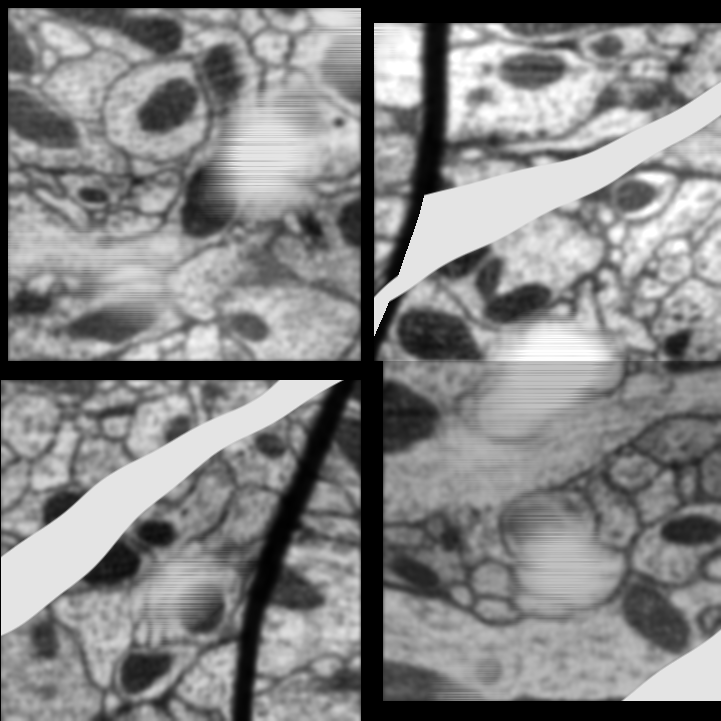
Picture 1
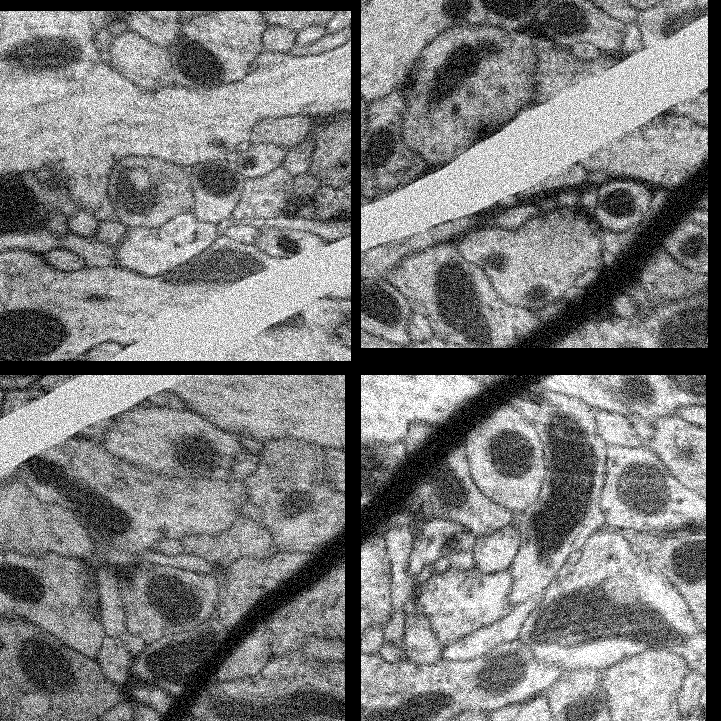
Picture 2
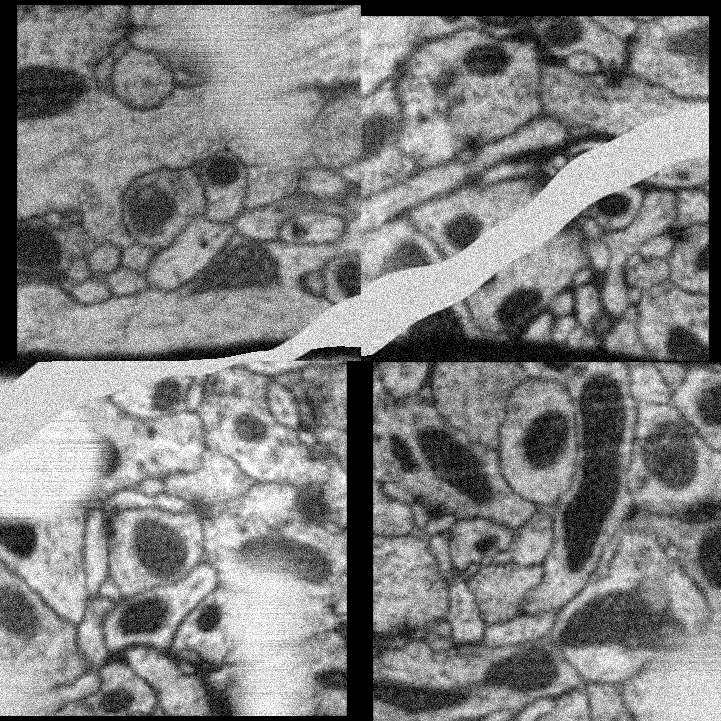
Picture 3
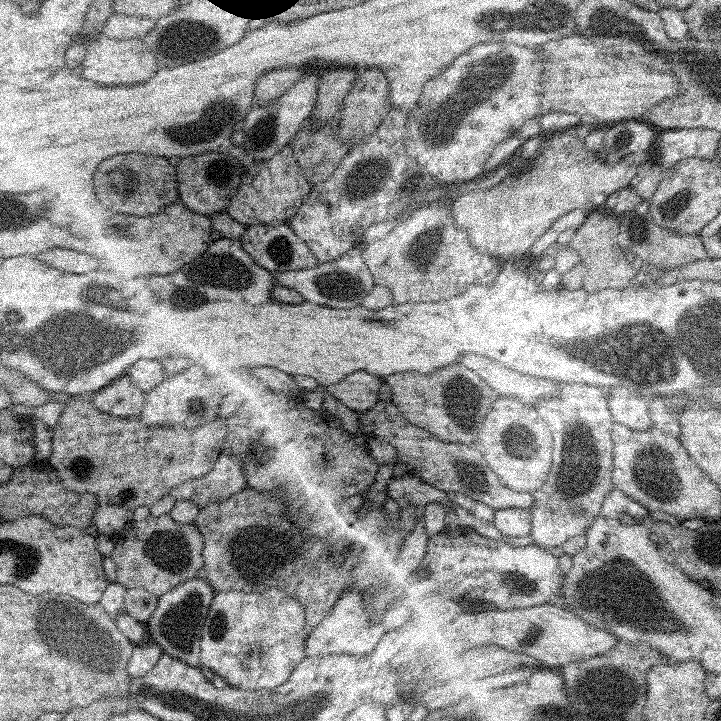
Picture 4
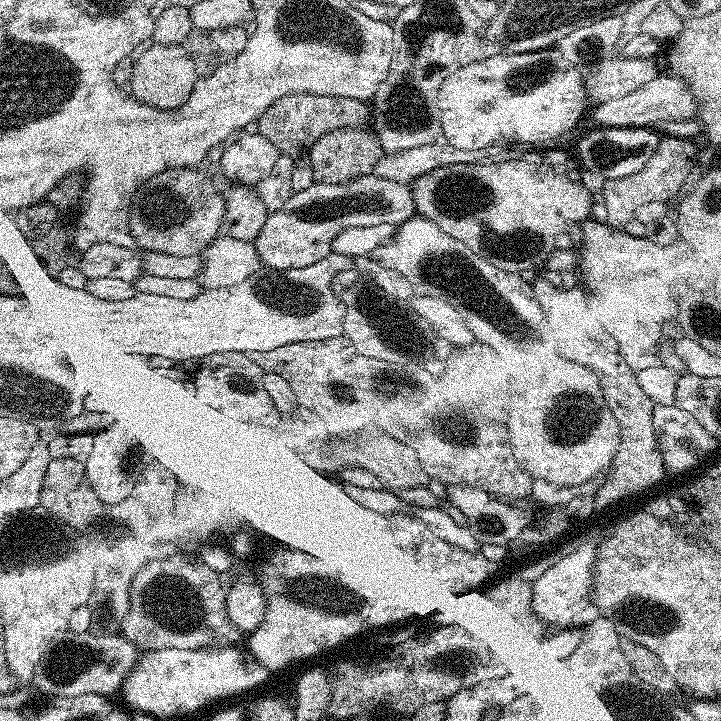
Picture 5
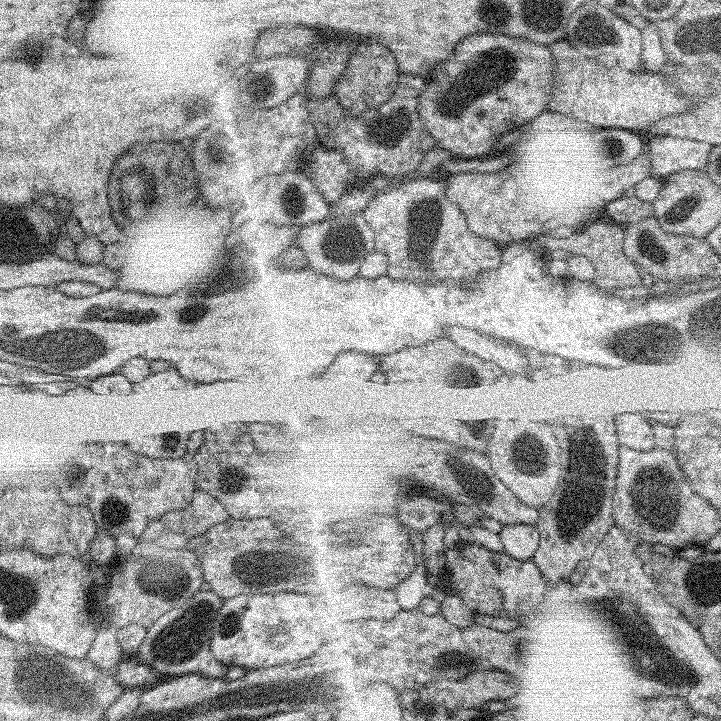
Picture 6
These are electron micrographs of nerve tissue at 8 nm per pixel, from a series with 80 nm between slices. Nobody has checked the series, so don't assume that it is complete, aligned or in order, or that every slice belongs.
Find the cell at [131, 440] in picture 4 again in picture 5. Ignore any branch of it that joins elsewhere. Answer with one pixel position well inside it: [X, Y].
[152, 506]

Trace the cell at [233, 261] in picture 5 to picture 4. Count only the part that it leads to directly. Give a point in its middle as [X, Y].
[143, 246]

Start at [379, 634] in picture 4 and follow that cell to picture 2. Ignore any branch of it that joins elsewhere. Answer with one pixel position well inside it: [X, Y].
[334, 650]

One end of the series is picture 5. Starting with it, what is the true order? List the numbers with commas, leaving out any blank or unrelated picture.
5, 1, 3, 2, 6, 4

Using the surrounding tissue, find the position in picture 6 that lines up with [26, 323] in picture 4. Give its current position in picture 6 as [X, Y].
[26, 335]

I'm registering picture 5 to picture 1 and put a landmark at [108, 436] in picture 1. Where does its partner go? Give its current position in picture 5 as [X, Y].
[76, 455]

